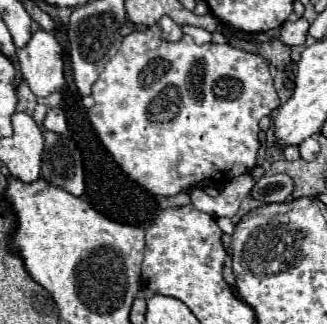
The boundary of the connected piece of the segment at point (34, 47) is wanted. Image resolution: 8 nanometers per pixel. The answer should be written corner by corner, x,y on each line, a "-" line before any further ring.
39,29
31,35
29,43
17,51
23,81
37,97
63,87
63,59
61,45
53,33

